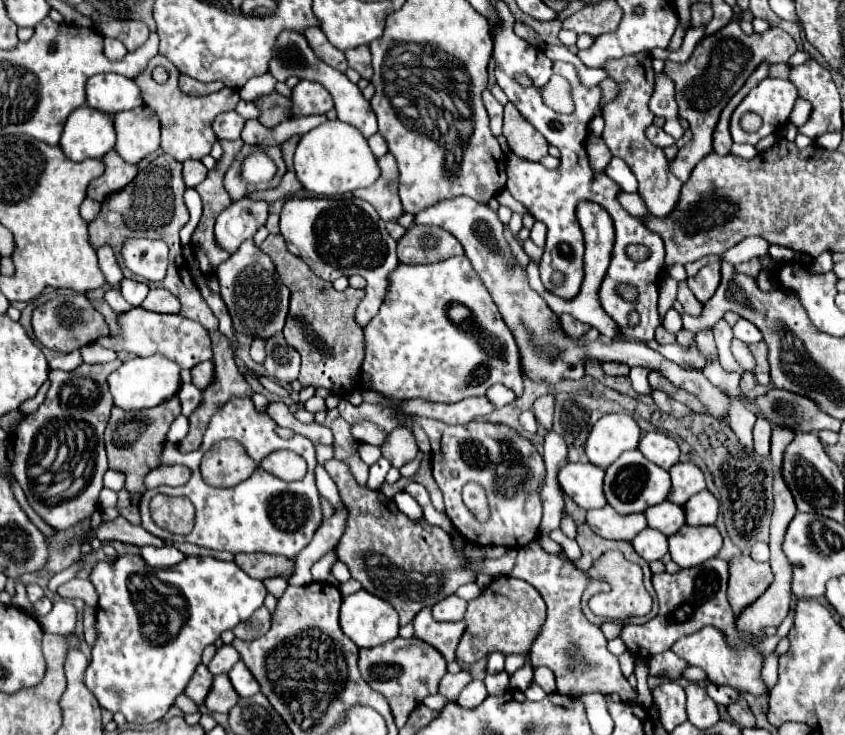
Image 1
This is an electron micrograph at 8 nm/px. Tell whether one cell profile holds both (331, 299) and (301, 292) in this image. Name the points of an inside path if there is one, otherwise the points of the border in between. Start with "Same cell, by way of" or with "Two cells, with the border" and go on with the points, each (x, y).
Same cell, by way of (316, 297)

